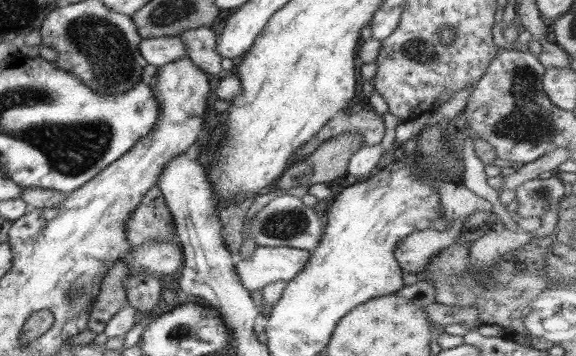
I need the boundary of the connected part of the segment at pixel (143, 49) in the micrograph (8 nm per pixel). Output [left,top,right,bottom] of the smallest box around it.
[138,35,187,68]

